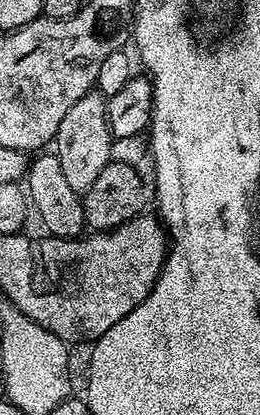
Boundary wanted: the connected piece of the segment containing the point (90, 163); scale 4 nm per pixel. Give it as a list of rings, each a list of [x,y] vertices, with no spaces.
[[[97,92],[87,93],[76,103],[72,103],[72,111],[64,115],[58,128],[56,152],[60,159],[60,167],[68,178],[68,187],[72,187],[72,191],[80,195],[90,190],[92,183],[96,183],[100,176],[100,171],[104,171],[104,167],[112,160],[110,156],[112,134],[106,118],[106,102],[107,98]]]

